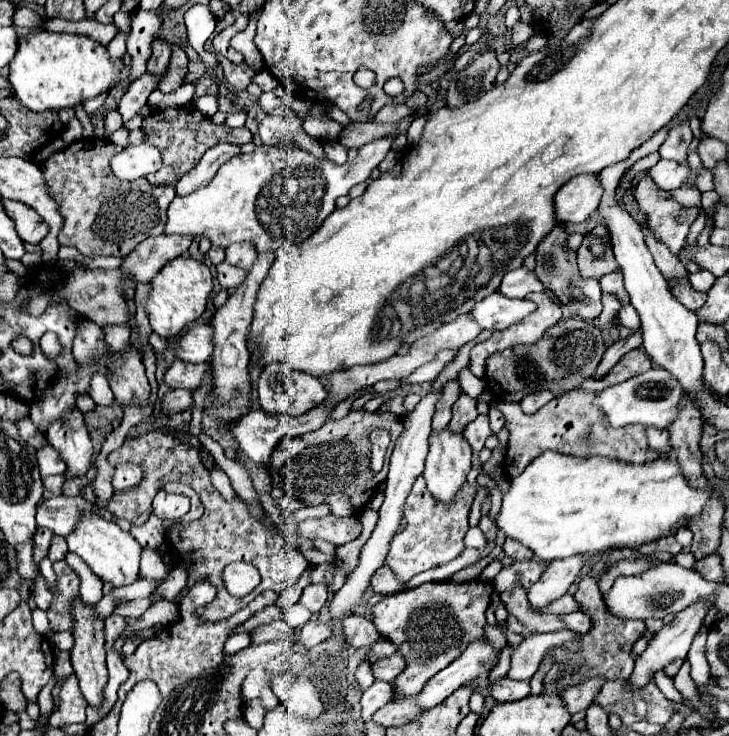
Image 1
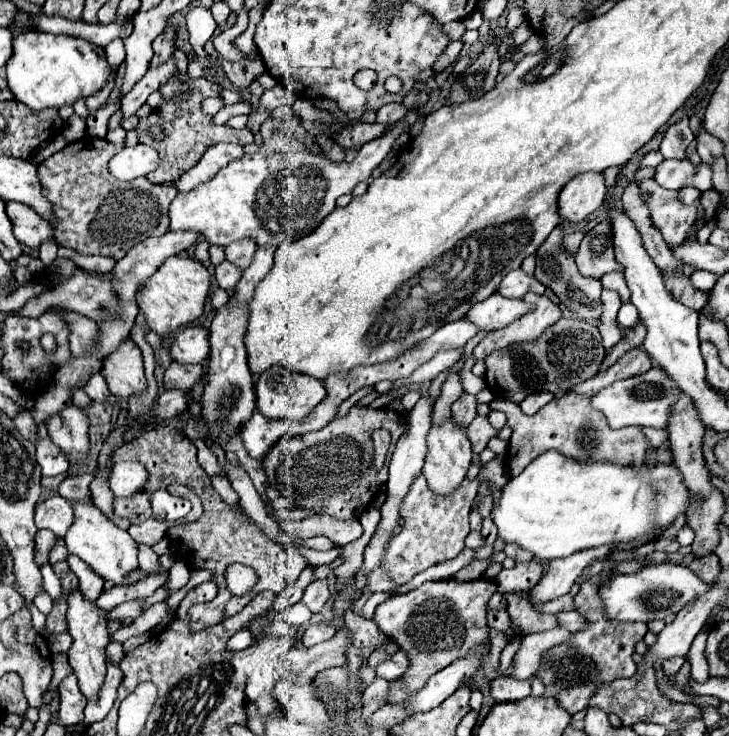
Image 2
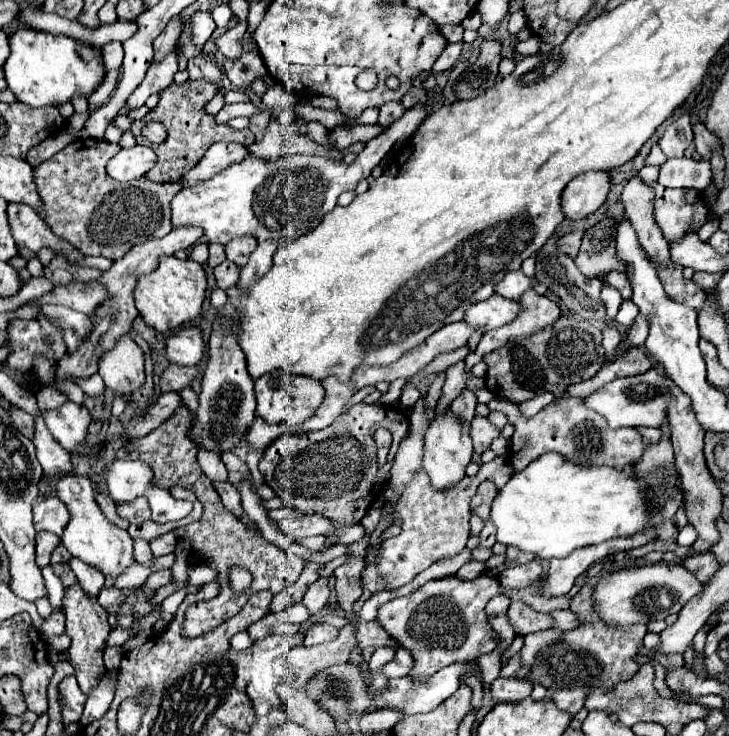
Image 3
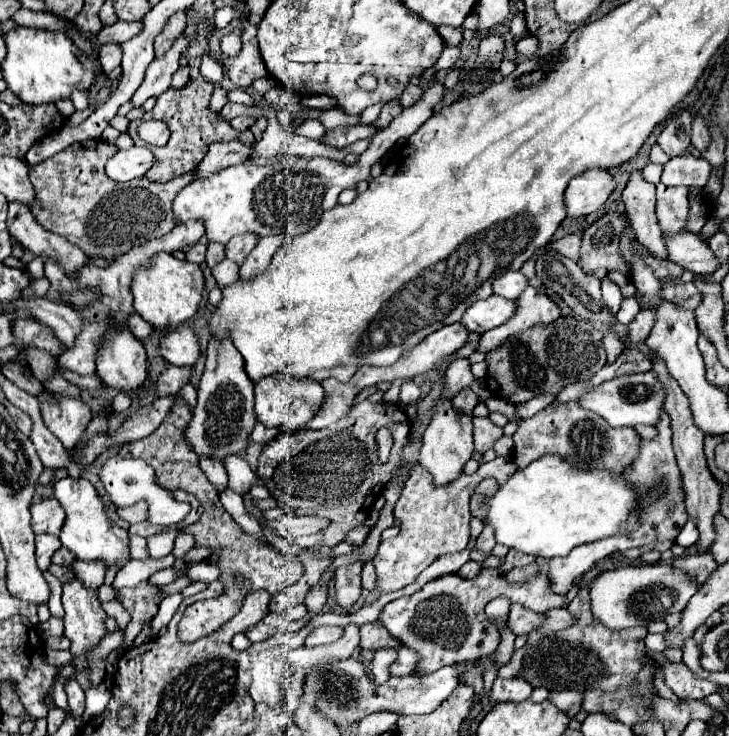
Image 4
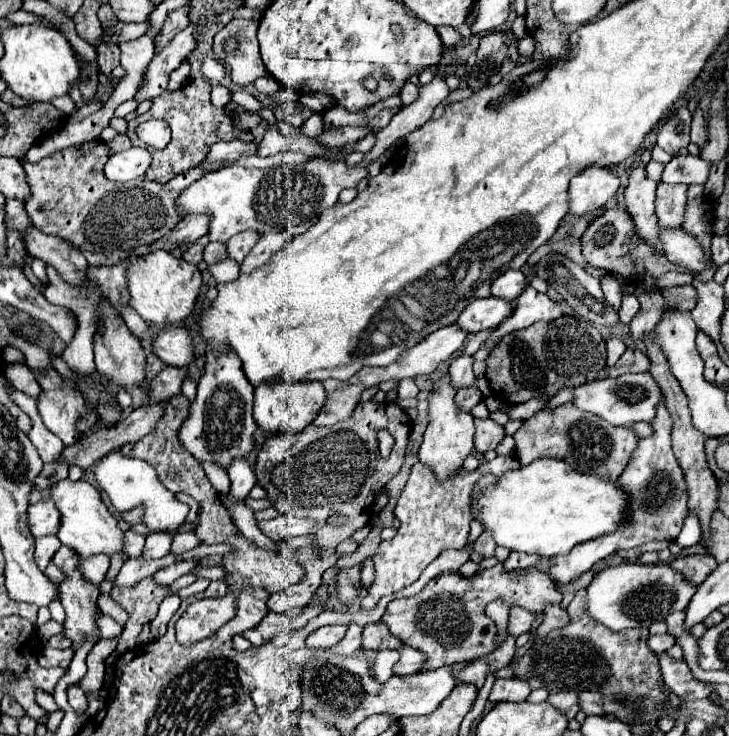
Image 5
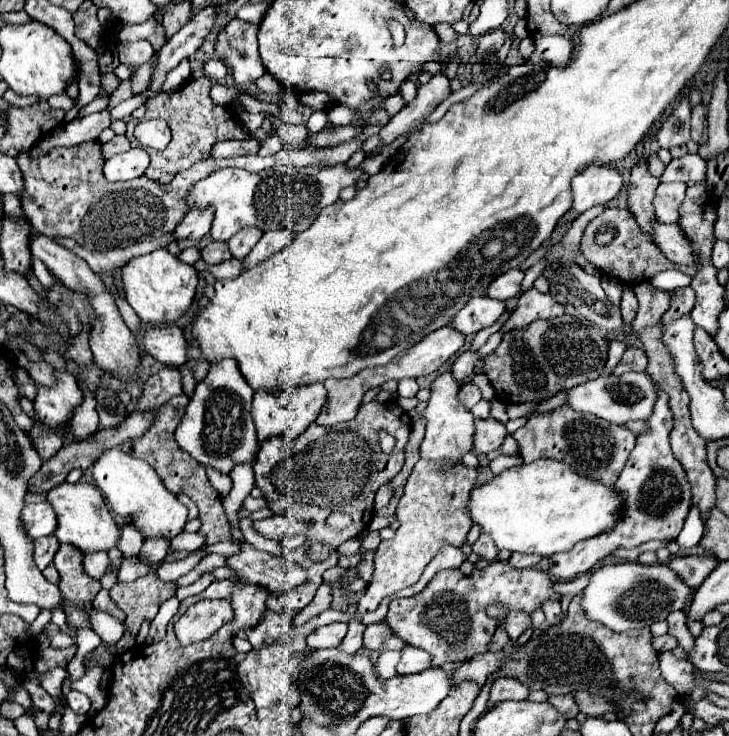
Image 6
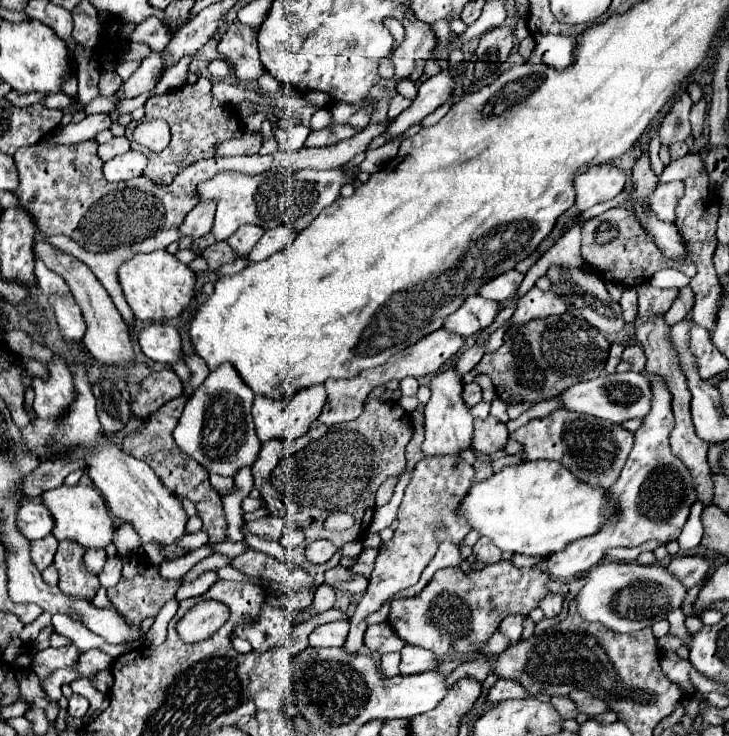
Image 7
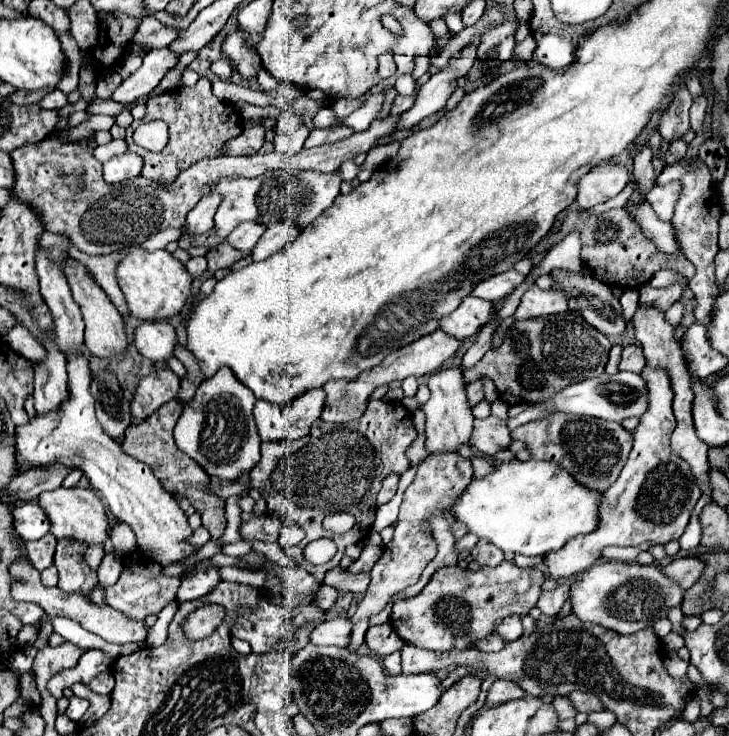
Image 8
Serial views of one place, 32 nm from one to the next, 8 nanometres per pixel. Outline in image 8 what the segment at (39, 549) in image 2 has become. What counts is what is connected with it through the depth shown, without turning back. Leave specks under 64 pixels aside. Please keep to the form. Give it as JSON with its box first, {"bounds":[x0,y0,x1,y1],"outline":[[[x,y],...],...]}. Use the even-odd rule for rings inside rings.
{"bounds":[26,534,56,572],"outline":[[[46,534],[44,538],[36,540],[36,542],[26,542],[28,548],[28,558],[30,562],[42,572],[44,568],[52,566],[52,558],[54,558],[54,550],[56,550],[56,538],[52,534]]]}

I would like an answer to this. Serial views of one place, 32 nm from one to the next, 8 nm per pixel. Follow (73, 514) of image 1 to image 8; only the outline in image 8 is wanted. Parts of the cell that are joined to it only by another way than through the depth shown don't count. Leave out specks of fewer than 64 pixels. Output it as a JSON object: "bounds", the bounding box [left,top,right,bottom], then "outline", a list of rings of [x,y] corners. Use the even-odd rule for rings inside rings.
{"bounds":[14,502,50,540],"outline":[[[22,502],[14,510],[14,528],[24,540],[38,540],[50,532],[50,520],[38,502]]]}

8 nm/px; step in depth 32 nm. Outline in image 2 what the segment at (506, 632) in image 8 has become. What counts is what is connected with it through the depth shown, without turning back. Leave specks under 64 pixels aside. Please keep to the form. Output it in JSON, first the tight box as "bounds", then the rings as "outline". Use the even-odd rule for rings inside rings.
{"bounds":[506,592,558,634],"outline":[[[506,592],[506,610],[510,614],[510,618],[524,630],[524,634],[528,632],[546,632],[546,630],[554,630],[558,628],[558,620],[550,614],[542,614],[536,612],[532,608],[532,604],[526,600],[524,592]]]}

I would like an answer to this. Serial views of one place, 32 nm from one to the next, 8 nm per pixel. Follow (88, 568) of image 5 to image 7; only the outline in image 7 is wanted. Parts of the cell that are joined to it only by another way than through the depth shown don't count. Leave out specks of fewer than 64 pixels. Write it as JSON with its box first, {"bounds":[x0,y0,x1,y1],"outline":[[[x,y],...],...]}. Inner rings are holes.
{"bounds":[84,550,106,576],"outline":[[[86,550],[84,564],[86,564],[86,568],[90,568],[90,572],[94,572],[98,576],[106,564],[106,552],[104,550]]]}

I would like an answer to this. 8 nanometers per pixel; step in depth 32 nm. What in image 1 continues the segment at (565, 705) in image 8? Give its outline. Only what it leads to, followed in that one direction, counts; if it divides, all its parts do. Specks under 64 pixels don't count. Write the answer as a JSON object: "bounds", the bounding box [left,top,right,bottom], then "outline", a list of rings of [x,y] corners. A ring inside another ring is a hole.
{"bounds":[562,678,606,714],"outline":[[[588,678],[576,686],[568,686],[562,690],[562,700],[568,708],[570,714],[576,714],[580,710],[586,710],[586,706],[590,706],[598,696],[598,690],[604,686],[606,678]]]}

